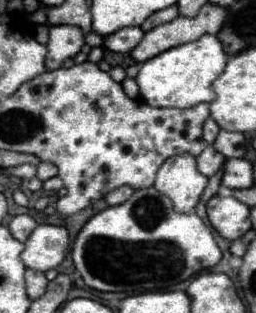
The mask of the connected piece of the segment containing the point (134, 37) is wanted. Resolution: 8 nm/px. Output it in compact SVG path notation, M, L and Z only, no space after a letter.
M125 27L107 37L107 49L115 53L131 53L139 45L143 35L145 31L141 27Z

